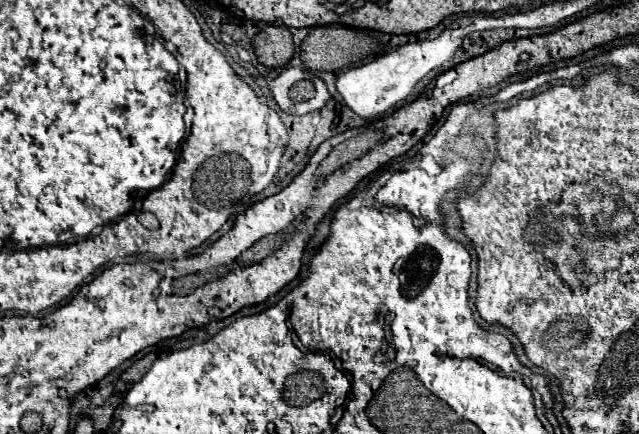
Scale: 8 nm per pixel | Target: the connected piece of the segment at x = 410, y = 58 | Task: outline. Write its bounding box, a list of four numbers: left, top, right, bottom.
[337,40,429,118]

